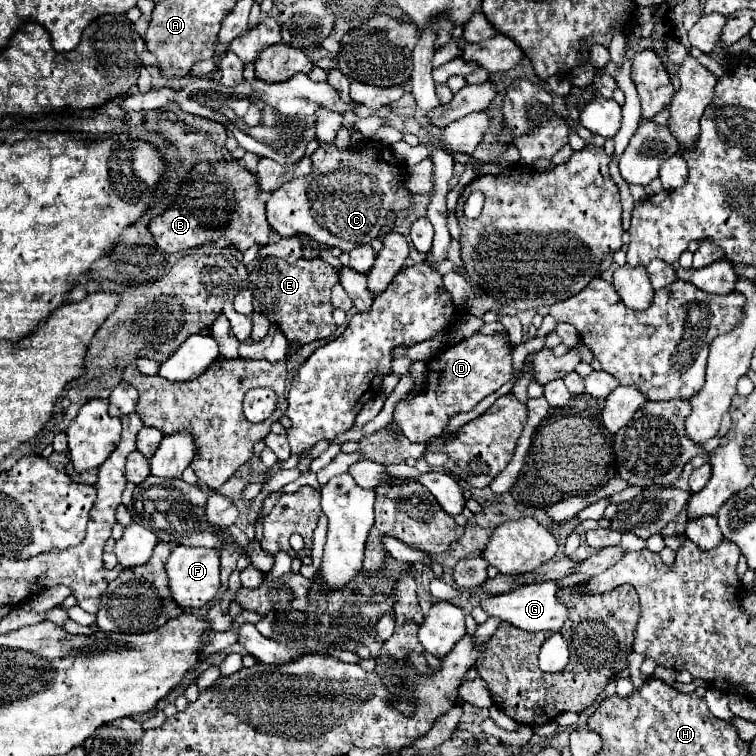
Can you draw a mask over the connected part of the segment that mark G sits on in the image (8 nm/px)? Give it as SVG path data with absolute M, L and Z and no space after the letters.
M547 581L546 584L526 584L526 588L518 588L508 594L484 598L480 606L488 616L508 622L514 628L520 628L526 632L540 632L540 630L558 632L566 622L566 606L556 598L556 590L558 586L554 581Z

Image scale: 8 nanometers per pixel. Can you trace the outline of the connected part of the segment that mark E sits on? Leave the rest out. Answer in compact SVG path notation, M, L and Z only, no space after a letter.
M278 258L256 260L254 268L250 270L248 282L250 292L254 292L254 310L262 312L268 318L276 318L290 342L308 344L314 340L330 338L336 332L330 292L338 282L338 276L336 270L324 260L300 258L294 264L288 264Z

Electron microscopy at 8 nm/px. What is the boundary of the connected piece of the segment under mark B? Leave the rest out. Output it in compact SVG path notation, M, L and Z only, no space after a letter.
M230 160L228 166L202 166L198 162L178 184L176 200L162 214L150 220L148 230L158 248L168 254L214 244L220 236L226 238L230 248L240 252L250 246L266 246L270 242L270 226L266 224L264 206L258 194L260 188L256 176L238 166L236 160Z

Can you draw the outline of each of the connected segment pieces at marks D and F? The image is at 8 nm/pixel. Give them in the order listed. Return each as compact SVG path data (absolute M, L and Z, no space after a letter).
M476 334L462 344L444 348L430 360L428 368L426 390L410 400L400 400L392 418L410 442L426 442L440 434L454 414L472 410L482 398L506 384L512 378L512 354L504 342L504 336Z
M176 546L168 556L164 566L168 574L168 586L172 600L180 608L200 608L210 604L218 596L220 588L220 552L210 548L190 548L190 546Z

